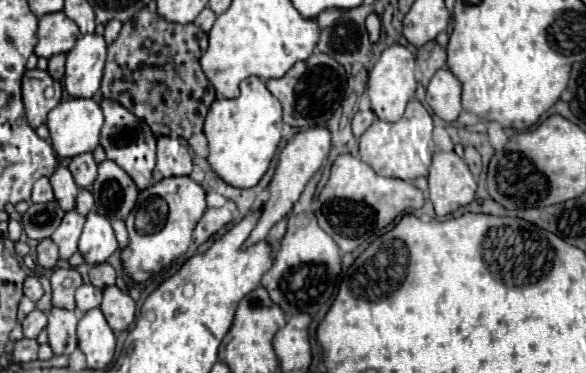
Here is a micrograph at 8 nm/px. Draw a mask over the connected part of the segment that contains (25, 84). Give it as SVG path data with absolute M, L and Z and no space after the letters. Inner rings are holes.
M27 70L23 74L21 82L21 94L23 94L23 104L25 104L25 116L31 128L37 128L47 122L49 110L53 110L59 100L61 100L61 84L51 80L51 76L43 70ZM51 86L55 88L53 98L45 98L45 88Z

